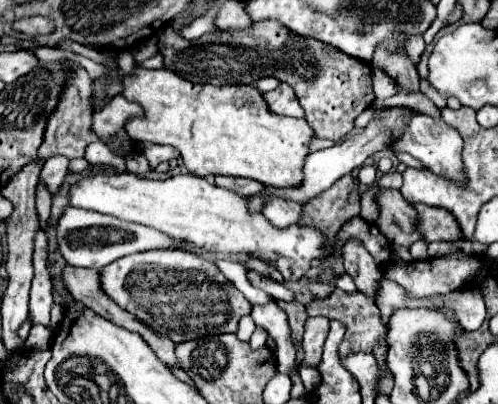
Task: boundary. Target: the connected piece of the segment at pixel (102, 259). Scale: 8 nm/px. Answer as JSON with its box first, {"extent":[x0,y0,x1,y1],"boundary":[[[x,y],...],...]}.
{"extent":[57,207,185,271],"boundary":[[[67,207],[63,217],[59,219],[57,225],[57,239],[59,239],[59,249],[65,261],[73,267],[91,267],[101,271],[105,265],[131,255],[139,251],[151,251],[151,249],[183,249],[185,245],[177,243],[171,237],[165,237],[165,233],[157,229],[149,229],[145,225],[121,221],[111,215],[103,215],[97,211],[87,211],[87,209],[77,209],[77,207]]]}

